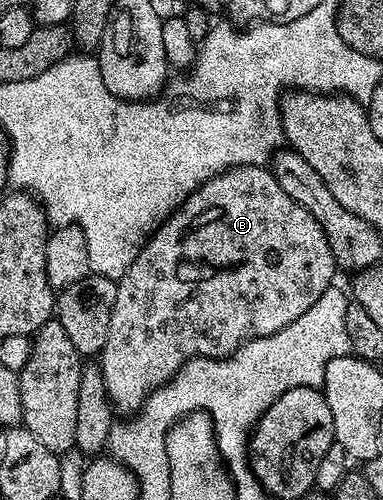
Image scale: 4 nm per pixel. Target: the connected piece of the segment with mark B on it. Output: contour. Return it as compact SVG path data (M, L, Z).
M247 164L243 168L229 168L225 172L220 172L218 176L211 177L200 184L197 191L186 196L176 211L146 239L141 245L135 262L127 266L127 270L117 281L115 306L111 310L111 326L107 330L107 342L99 357L103 382L107 386L107 394L114 409L121 414L135 414L141 408L141 403L156 388L166 384L188 360L194 360L197 356L214 358L229 356L240 344L246 344L248 340L270 336L283 330L283 326L295 322L299 314L311 310L311 306L319 302L319 298L334 283L333 272L337 271L338 267L333 260L331 246L327 246L327 238L319 222L315 222L315 218L311 218L311 214L307 214L307 210L303 210L303 206L299 206L295 198L289 197L283 191L283 186L279 186L279 182L268 167Z

